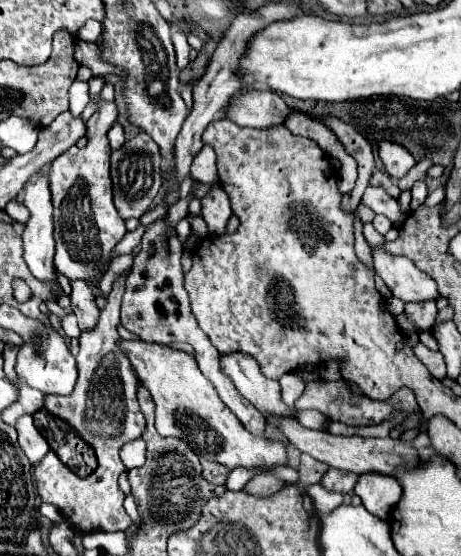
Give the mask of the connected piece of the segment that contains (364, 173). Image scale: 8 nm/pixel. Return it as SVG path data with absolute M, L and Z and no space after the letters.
M325 117L325 123L337 133L339 141L343 143L345 151L357 161L357 171L359 171L359 177L357 177L357 183L355 183L355 189L351 193L345 193L343 195L343 209L347 211L353 211L365 191L365 187L369 185L369 179L373 175L373 167L375 167L375 157L373 157L373 147L369 143L369 139L359 133L353 125L349 123L343 123L341 119L337 117Z

